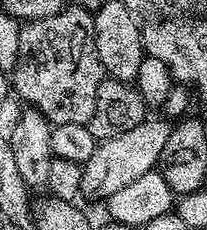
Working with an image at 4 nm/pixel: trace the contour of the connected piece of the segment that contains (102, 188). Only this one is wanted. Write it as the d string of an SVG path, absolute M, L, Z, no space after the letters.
M144 120L140 123L140 127L124 131L124 135L116 135L107 141L97 142L94 153L82 165L82 197L110 198L114 192L127 186L128 183L133 183L140 176L154 171L172 128L169 120L161 120Z

